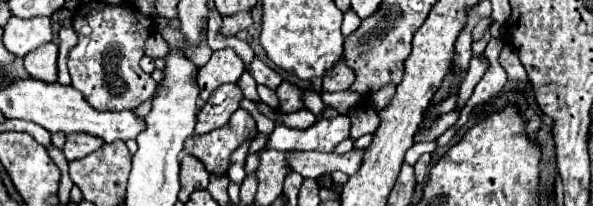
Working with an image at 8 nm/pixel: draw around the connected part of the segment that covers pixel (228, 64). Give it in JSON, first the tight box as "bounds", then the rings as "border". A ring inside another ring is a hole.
{"bounds":[198,49,244,103],"border":[[[232,49],[214,51],[212,59],[198,71],[200,101],[204,103],[216,91],[216,87],[224,83],[236,83],[242,73],[244,73],[244,63]]]}

